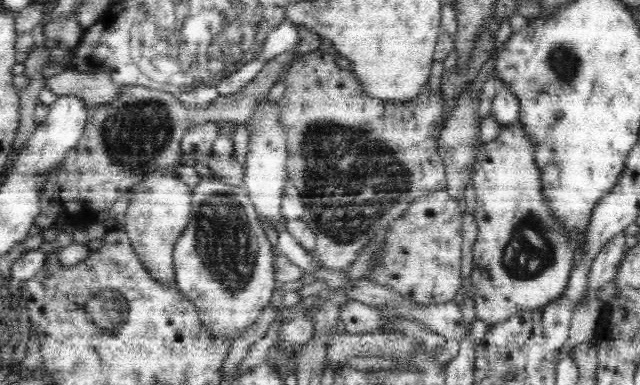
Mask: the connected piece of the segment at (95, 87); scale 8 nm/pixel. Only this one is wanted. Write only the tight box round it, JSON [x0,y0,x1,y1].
[45,69,120,108]

